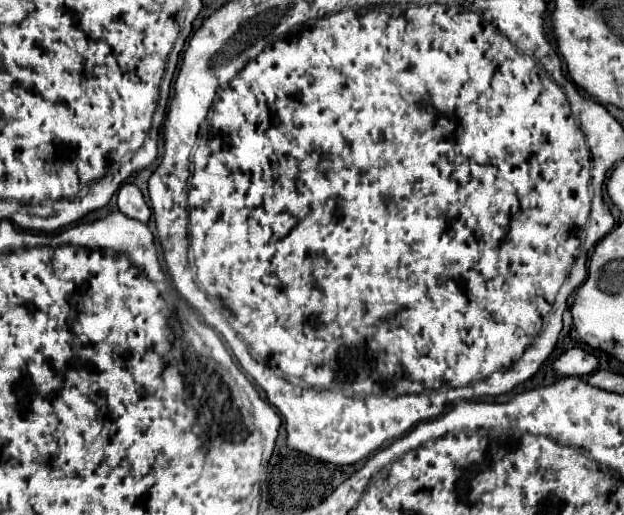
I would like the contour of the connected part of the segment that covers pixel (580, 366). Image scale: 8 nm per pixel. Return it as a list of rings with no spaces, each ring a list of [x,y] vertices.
[[[573,347],[565,351],[555,361],[555,371],[565,377],[583,377],[593,373],[597,367],[599,367],[599,359],[593,353],[583,351],[581,347]]]

